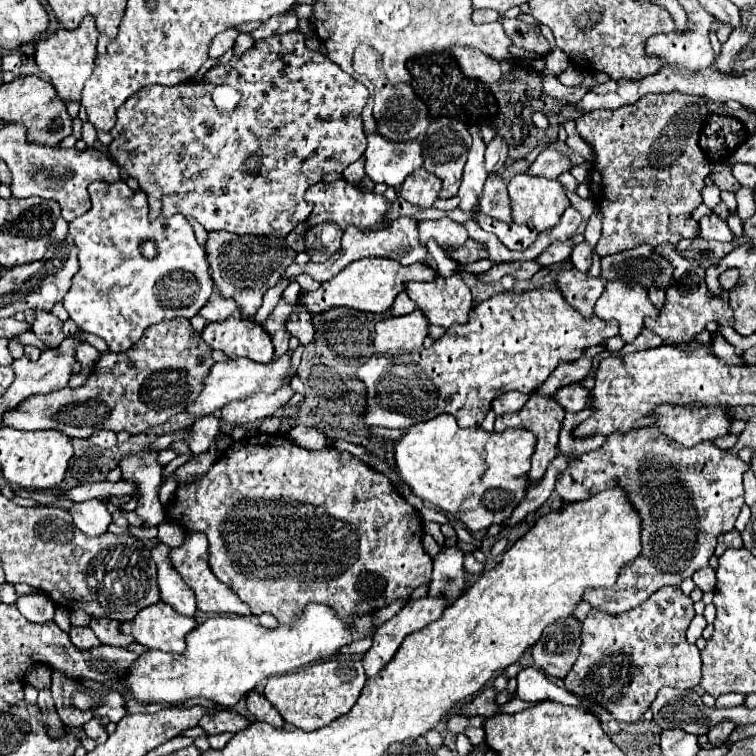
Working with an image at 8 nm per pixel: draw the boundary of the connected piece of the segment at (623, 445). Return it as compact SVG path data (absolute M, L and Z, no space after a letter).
M657 426L639 428L627 434L611 434L599 450L583 454L569 464L555 484L563 502L581 502L607 488L623 488L629 502L639 510L643 522L643 550L635 562L623 566L615 586L585 590L583 598L609 614L619 614L643 604L653 592L667 584L681 584L695 570L709 564L717 536L735 528L743 502L743 472L749 468L735 454L727 454L713 442L693 448L675 446L661 438Z

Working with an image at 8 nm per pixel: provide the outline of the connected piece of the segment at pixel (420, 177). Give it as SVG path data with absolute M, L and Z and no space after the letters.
M419 168L419 170L415 170L415 174L409 174L405 178L399 194L411 204L417 204L421 208L429 208L437 200L439 190L441 190L439 178L431 172L427 172L425 168Z

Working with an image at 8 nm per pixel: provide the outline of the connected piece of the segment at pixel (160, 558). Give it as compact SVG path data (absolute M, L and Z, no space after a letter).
M155 544L151 550L153 560L157 562L157 582L161 588L161 600L169 606L173 606L179 614L183 616L193 616L195 614L195 596L191 594L191 588L183 582L183 578L177 574L177 570L171 566L167 560L169 556L169 546L167 544Z

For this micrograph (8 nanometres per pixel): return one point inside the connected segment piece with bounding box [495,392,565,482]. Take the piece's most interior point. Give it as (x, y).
(541, 414)

